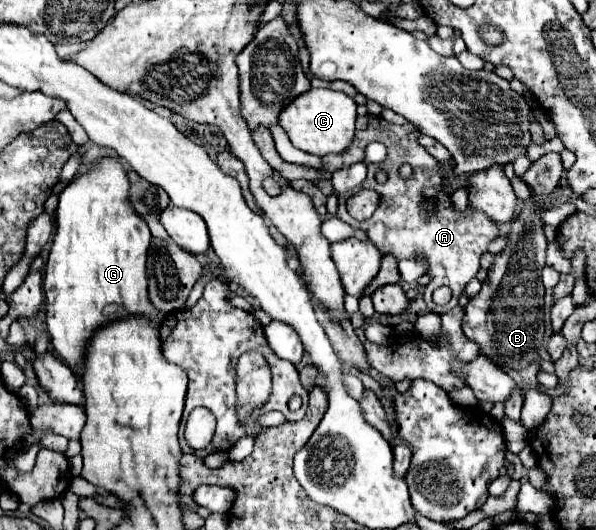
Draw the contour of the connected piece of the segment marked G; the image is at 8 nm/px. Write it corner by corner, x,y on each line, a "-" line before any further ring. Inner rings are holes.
101,157
97,163
93,163
89,171
75,175
73,181
59,193
59,205
55,211
57,235
43,277
45,321
55,353
59,353
73,371
79,369
79,363
83,359
83,347
99,325
105,325
109,321
133,313
147,315
155,323
163,319
163,315
151,305
147,297
145,261
147,261
147,249
151,245
151,233
145,219
133,209
129,191
131,191
131,181
127,177
123,161
119,157

